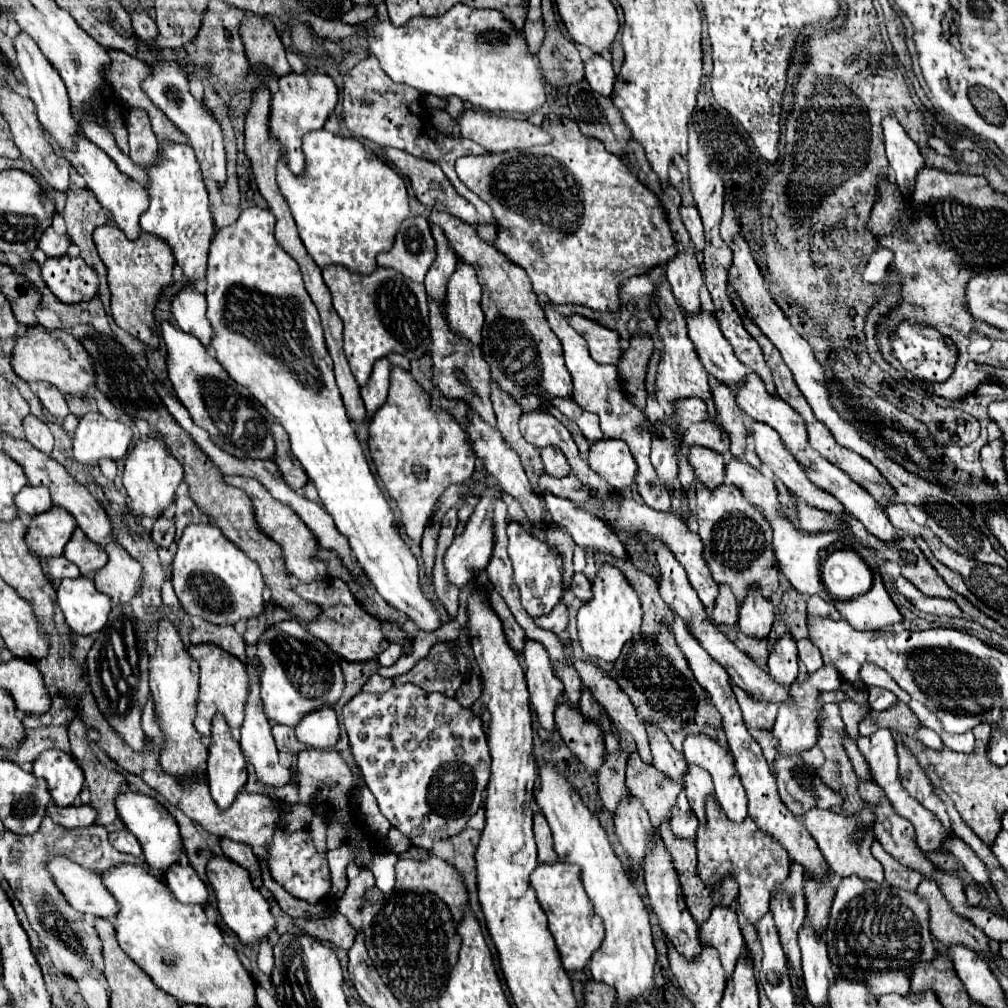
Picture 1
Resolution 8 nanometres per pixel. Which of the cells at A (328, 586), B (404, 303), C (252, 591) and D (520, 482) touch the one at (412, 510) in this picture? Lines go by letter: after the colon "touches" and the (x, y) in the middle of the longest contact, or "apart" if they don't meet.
A: apart
B: touches (387, 392)
C: apart
D: touches (471, 446)

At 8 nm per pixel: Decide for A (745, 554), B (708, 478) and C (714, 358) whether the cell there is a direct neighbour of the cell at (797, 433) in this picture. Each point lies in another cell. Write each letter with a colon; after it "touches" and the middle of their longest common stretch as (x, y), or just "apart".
A: apart
B: apart
C: touches (741, 382)

